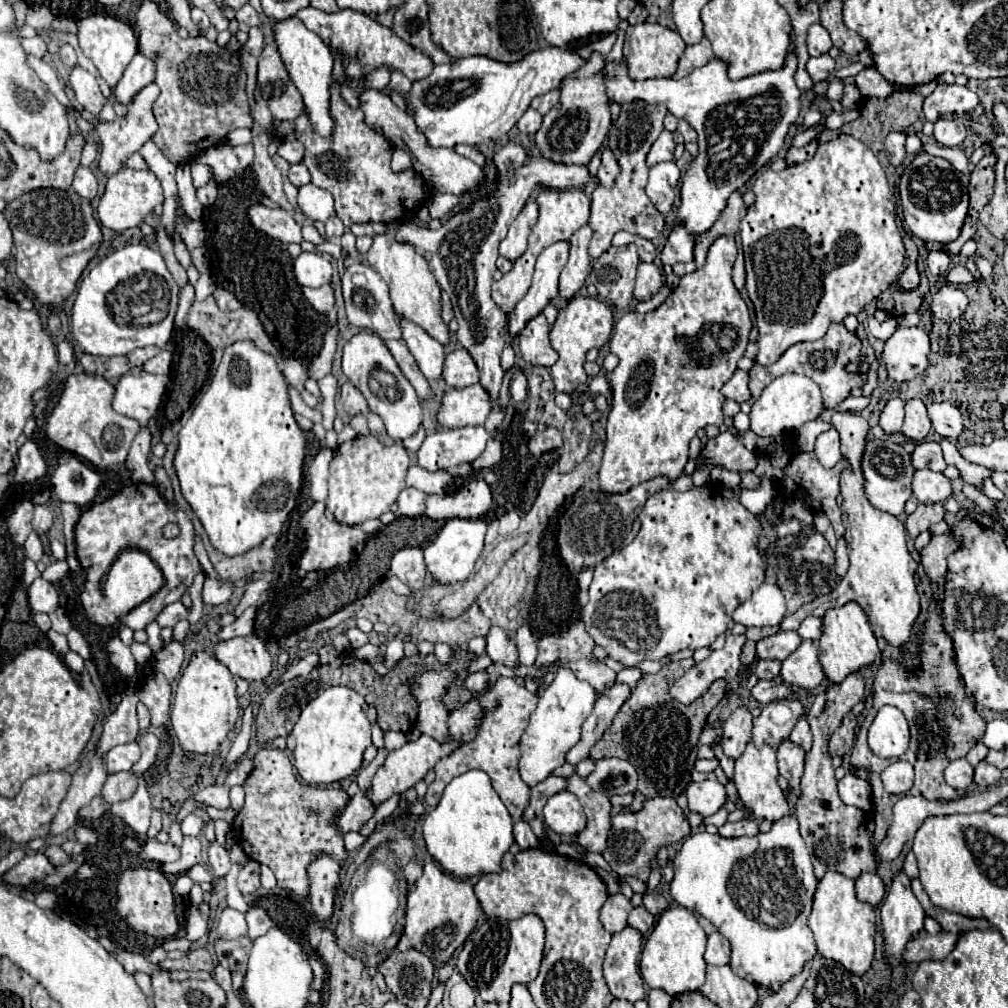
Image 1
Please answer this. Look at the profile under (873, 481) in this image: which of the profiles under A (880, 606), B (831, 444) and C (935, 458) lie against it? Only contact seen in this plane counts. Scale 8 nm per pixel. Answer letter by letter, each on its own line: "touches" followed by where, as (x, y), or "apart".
A: touches (863, 485)
B: apart
C: touches (912, 463)

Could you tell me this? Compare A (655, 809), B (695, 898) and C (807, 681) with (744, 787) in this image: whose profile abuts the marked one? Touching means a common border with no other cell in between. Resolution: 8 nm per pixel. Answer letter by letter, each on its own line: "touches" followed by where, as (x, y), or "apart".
A: apart
B: touches (781, 818)
C: apart

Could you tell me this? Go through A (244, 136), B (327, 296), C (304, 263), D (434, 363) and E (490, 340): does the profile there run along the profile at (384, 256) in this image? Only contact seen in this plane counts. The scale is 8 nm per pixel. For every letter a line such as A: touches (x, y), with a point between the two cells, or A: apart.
A: apart
B: apart
C: apart
D: touches (425, 331)
E: touches (419, 255)

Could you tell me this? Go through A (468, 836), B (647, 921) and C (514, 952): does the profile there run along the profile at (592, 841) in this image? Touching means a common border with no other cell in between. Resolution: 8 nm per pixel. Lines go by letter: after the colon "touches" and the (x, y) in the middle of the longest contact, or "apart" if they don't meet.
A: apart
B: apart
C: apart

